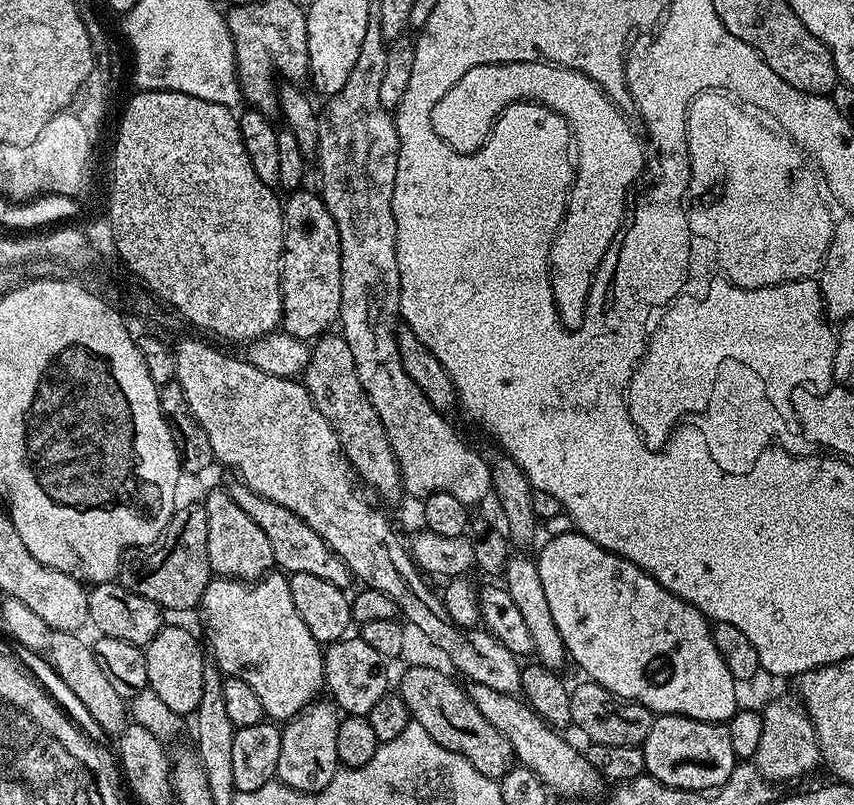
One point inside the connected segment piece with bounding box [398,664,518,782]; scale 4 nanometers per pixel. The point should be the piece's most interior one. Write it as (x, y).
(434, 701)

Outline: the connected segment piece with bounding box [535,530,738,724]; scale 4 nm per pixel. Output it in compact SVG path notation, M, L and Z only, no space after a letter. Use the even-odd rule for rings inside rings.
M575 530L562 534L561 536L554 536L545 539L544 549L541 550L540 556L535 557L536 565L538 566L538 578L542 578L542 591L546 594L546 603L550 606L550 614L554 614L554 626L558 626L558 634L562 634L562 642L566 646L571 663L576 663L582 671L585 672L587 679L593 684L600 684L606 690L610 690L615 696L621 696L623 700L633 700L642 706L646 706L654 714L667 714L669 716L689 716L695 720L709 720L711 724L718 724L727 722L732 719L732 715L738 710L738 703L736 704L736 688L738 688L738 681L730 674L730 670L726 666L726 662L722 662L722 654L718 654L718 646L714 646L714 638L712 637L712 624L708 617L703 616L694 606L690 606L690 602L686 602L682 598L678 598L670 590L666 590L653 578L650 574L646 574L638 566L634 566L634 562L630 562L626 558L622 558L618 554L614 554L610 550L606 550L602 546L598 546L594 542L590 542L590 538L586 538L582 533Z

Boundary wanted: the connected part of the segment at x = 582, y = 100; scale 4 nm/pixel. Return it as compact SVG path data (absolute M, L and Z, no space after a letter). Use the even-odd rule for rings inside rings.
M541 59L527 60L526 62L510 62L509 64L483 64L482 66L474 66L474 70L466 70L466 74L462 74L462 78L458 78L458 82L454 82L454 86L450 86L450 90L446 90L446 94L442 94L442 98L438 98L438 106L434 106L434 114L432 115L434 134L438 134L438 138L442 138L442 142L449 144L455 152L462 152L465 154L477 152L478 149L488 141L488 137L491 136L492 127L495 126L497 118L499 118L510 105L519 104L521 102L544 104L550 110L554 110L558 115L563 116L564 119L568 121L568 127L572 130L574 164L576 169L572 186L568 194L568 206L564 209L564 220L561 222L555 238L552 240L552 249L550 250L548 263L552 273L552 293L554 294L554 302L556 303L556 312L560 315L560 322L569 330L577 330L583 326L588 295L592 289L592 275L598 270L598 266L603 258L600 252L604 252L604 248L608 245L608 240L614 240L620 229L618 225L616 225L616 220L620 220L620 200L624 200L624 188L628 188L628 180L632 180L632 176L636 176L636 168L640 168L640 148L636 148L636 140L632 140L632 132L628 132L628 124L624 124L624 120L620 120L620 113L614 108L614 102L608 99L606 93L604 93L591 78L573 68L563 68L560 64L550 64Z

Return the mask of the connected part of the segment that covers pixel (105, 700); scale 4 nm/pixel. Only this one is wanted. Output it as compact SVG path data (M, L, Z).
M52 632L48 637L46 657L52 663L58 679L64 688L88 711L88 716L104 732L119 734L129 719L130 712L126 707L126 698L114 690L114 685L106 679L102 666L94 654L92 644L83 640L83 635L74 632Z

